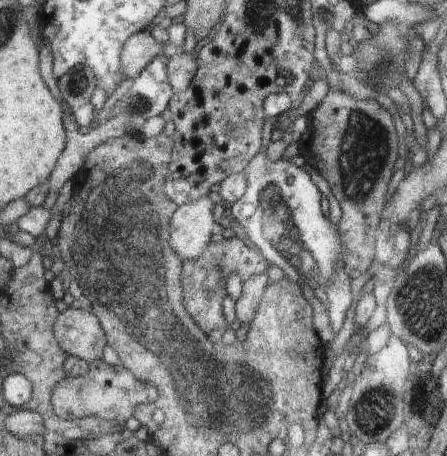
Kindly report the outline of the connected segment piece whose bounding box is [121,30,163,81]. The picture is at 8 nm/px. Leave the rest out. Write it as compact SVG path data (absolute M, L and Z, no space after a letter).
M142 30L140 34L133 34L121 54L126 78L130 81L136 78L158 54L163 54L162 44L152 37L149 30Z

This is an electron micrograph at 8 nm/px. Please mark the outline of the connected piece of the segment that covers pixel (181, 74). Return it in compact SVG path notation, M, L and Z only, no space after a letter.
M182 52L176 54L167 61L168 82L173 94L184 92L188 86L193 84L197 76L198 63L195 52Z

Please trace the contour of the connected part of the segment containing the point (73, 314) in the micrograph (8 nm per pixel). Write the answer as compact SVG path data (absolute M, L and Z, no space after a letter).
M70 307L59 313L54 323L54 336L65 353L88 363L101 358L102 348L107 344L98 317L84 308Z

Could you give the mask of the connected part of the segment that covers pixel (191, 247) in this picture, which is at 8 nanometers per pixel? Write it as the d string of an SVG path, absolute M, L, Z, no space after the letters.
M198 198L194 202L178 206L173 216L173 235L170 240L178 258L191 261L208 248L214 226L213 205L210 198Z

